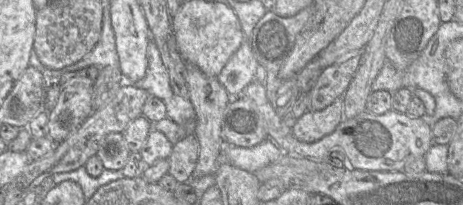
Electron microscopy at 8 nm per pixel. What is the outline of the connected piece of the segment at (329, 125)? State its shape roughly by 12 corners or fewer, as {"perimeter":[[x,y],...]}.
{"perimeter":[[343,99],[307,111],[293,126],[299,141],[313,143],[343,121]]}

